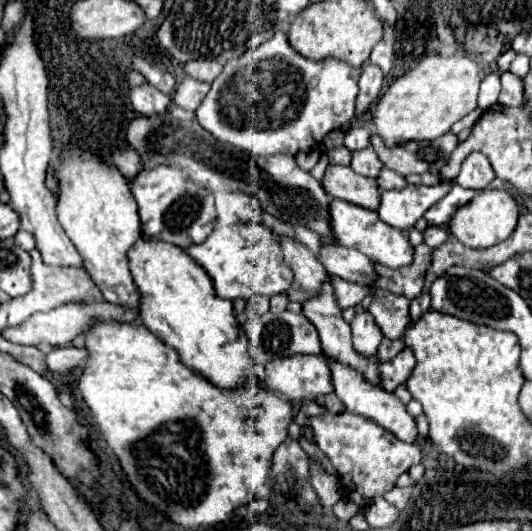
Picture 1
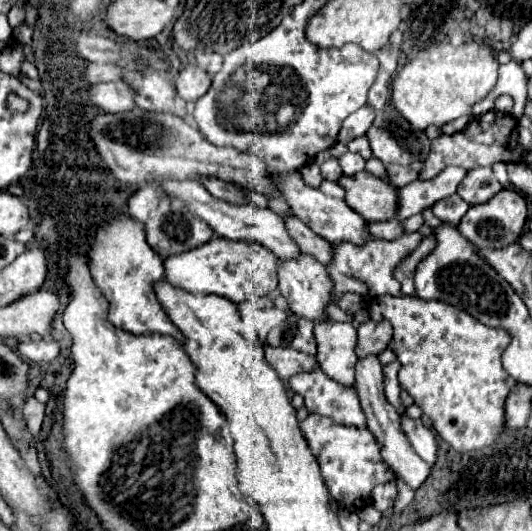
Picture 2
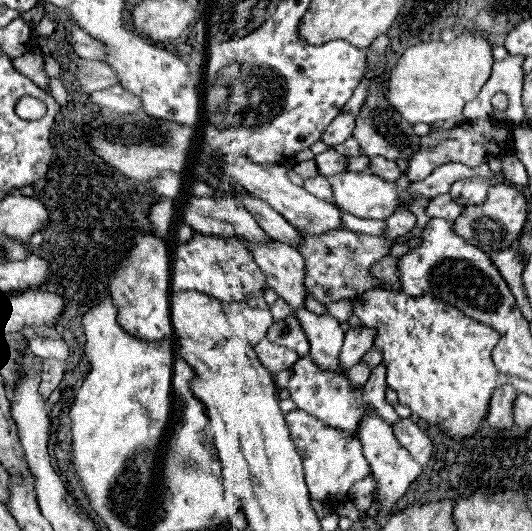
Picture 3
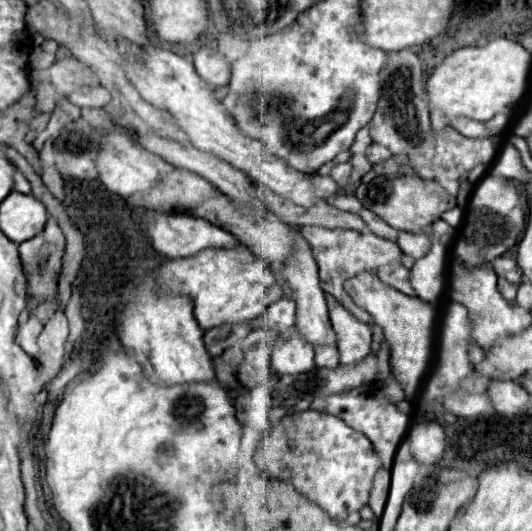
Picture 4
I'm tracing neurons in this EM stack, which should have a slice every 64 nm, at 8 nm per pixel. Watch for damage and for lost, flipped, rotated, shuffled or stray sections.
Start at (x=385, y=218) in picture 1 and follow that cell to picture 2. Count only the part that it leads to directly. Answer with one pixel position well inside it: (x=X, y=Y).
(x=413, y=199)

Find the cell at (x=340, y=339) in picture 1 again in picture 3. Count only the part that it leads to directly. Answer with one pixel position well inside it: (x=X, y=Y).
(x=281, y=263)

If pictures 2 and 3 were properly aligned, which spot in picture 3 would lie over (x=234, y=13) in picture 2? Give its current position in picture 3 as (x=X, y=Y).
(x=220, y=11)

